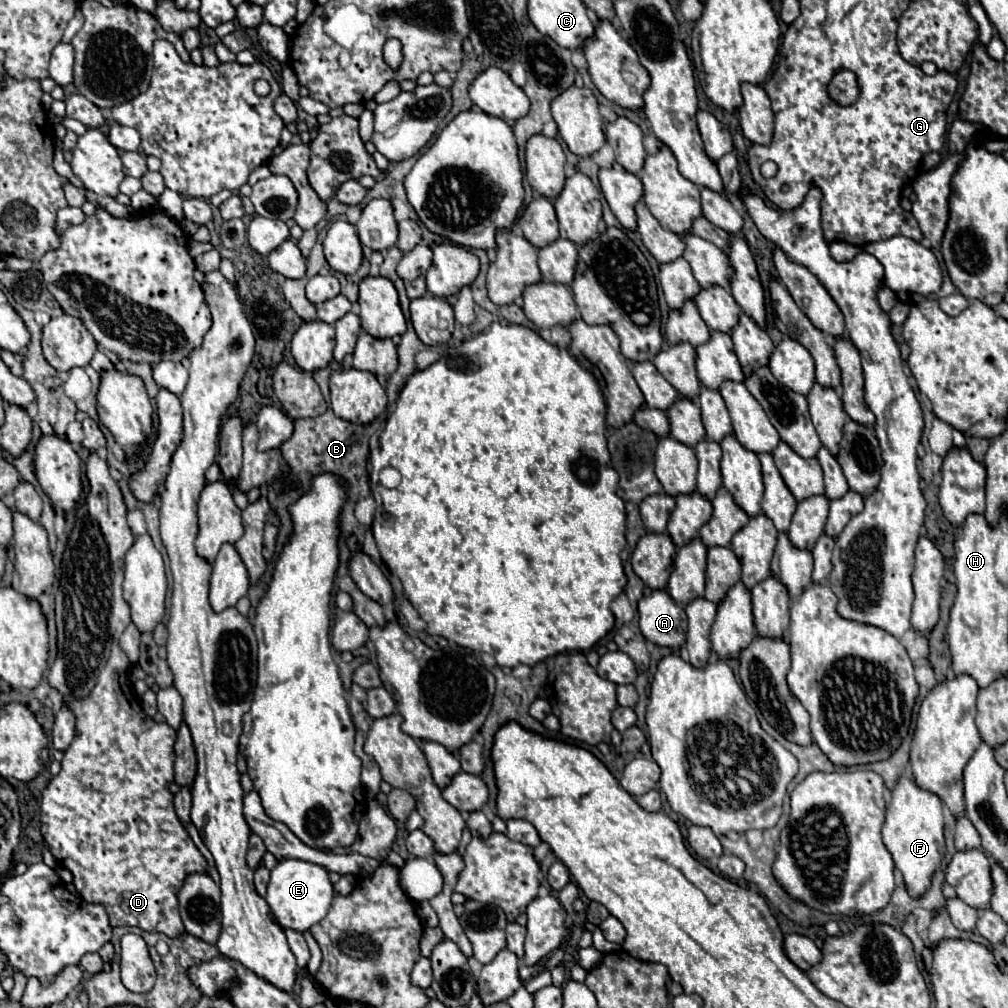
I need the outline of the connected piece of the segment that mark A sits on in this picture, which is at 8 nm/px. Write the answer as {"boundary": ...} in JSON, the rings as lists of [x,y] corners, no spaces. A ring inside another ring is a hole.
{"boundary":[[[651,590],[639,600],[639,628],[647,640],[659,646],[671,646],[679,648],[685,642],[685,632],[687,632],[687,616],[683,606],[675,604],[675,600],[665,592],[665,590]]]}

